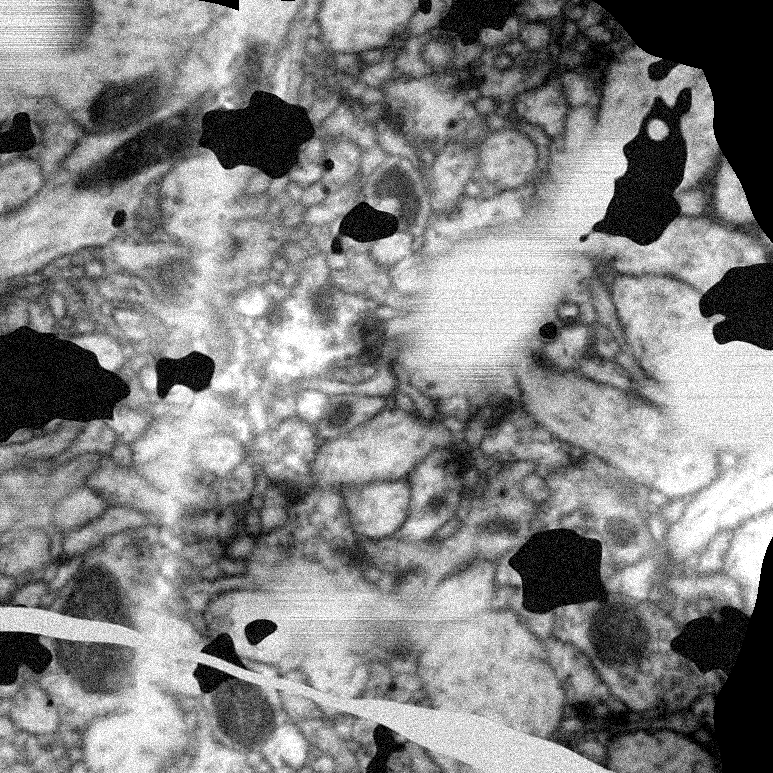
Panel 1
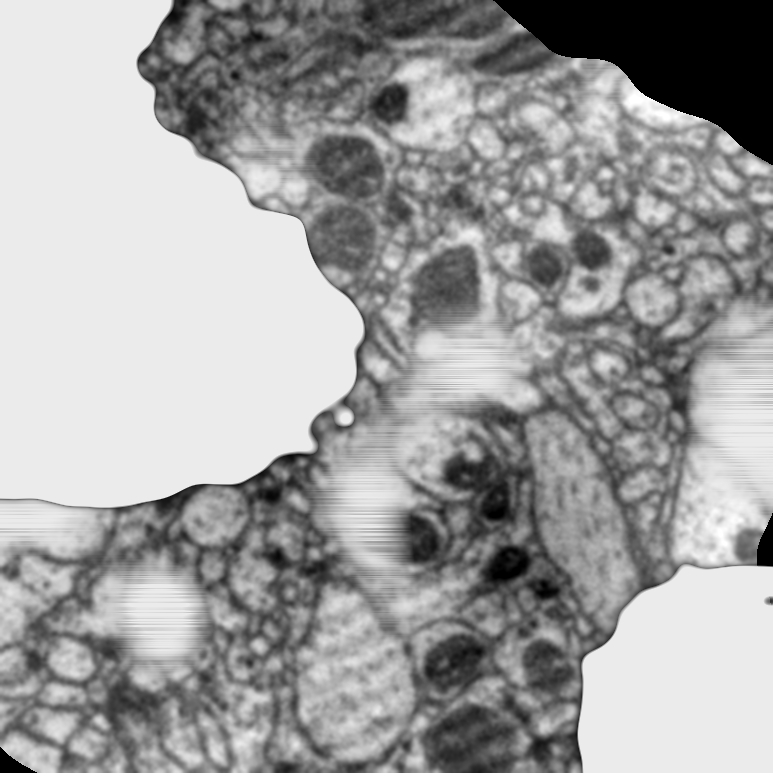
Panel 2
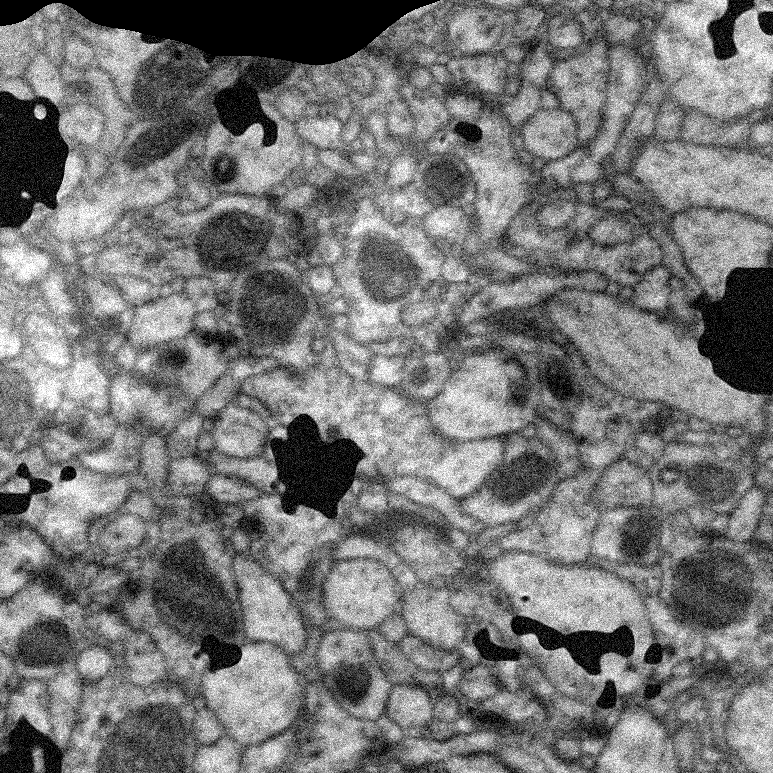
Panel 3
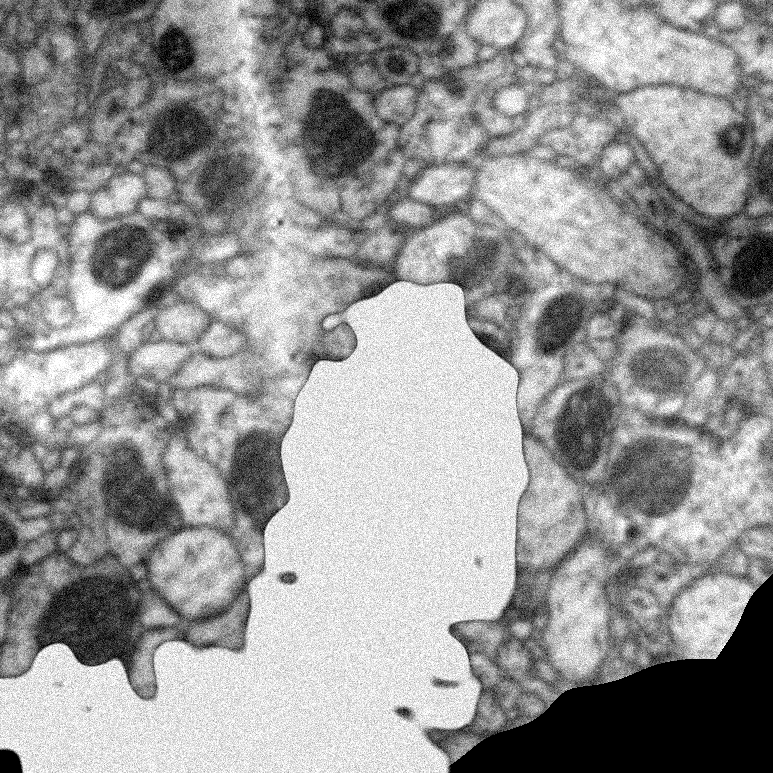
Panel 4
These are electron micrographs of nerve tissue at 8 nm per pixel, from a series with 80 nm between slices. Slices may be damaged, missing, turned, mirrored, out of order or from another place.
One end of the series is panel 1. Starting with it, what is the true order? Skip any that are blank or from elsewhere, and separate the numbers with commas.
1, 3, 2, 4

